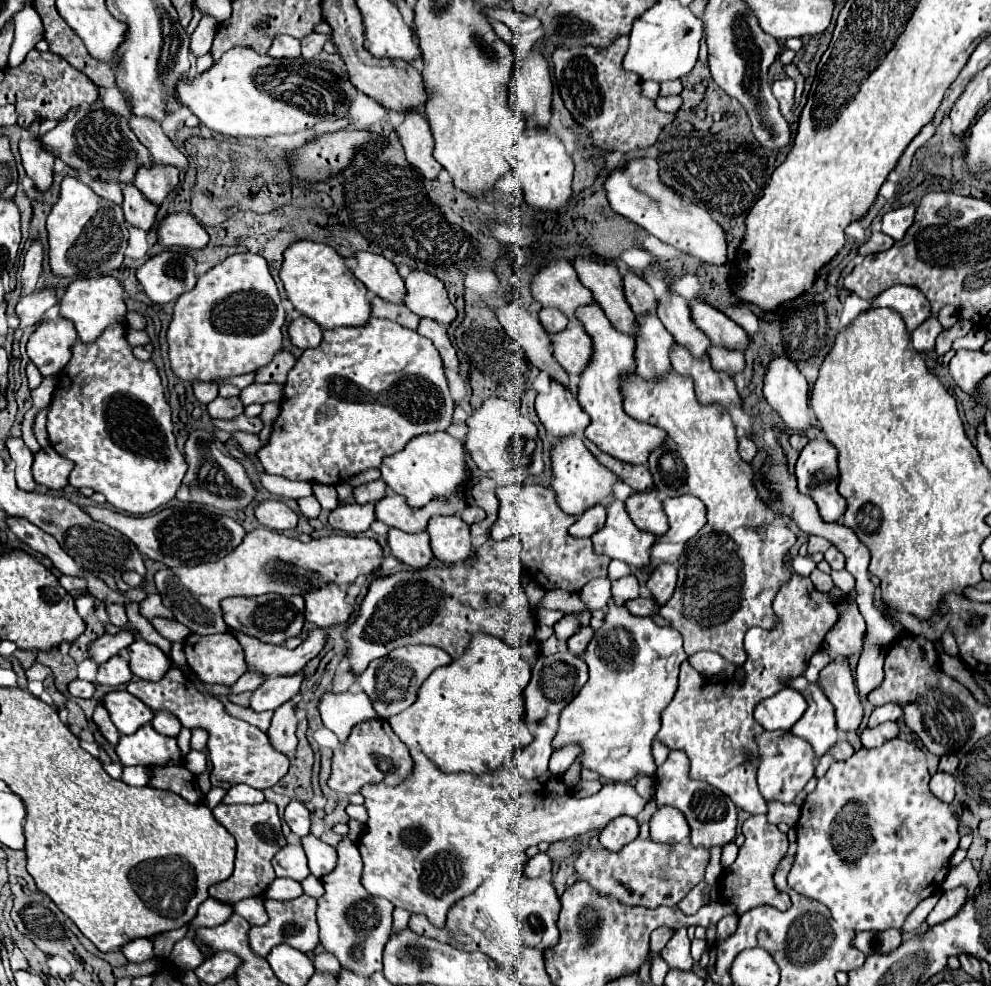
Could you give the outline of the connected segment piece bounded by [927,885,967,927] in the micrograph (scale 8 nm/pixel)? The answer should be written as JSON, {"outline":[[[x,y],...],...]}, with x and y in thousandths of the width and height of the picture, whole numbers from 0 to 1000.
{"outline":[[[974,898],[964,900],[964,902],[960,902],[960,904],[954,904],[954,906],[950,908],[948,916],[943,918],[943,922],[941,922],[941,924],[937,926],[937,930],[935,930],[937,940],[960,932],[960,930],[972,920],[974,912],[976,912],[976,900],[974,900]]]}

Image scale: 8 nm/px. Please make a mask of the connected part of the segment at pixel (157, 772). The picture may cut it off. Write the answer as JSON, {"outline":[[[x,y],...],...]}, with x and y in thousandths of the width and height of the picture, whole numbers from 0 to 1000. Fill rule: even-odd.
{"outline":[[[150,776],[150,796],[156,800],[169,800],[181,804],[191,814],[205,812],[205,806],[201,806],[199,788],[187,778],[187,776]]]}

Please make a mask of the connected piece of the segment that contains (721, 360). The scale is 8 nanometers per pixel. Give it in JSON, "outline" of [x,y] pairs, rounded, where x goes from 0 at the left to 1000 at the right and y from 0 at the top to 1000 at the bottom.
{"outline":[[[715,350],[715,364],[721,376],[732,376],[734,380],[750,376],[752,362],[746,354],[732,354],[730,350]]]}

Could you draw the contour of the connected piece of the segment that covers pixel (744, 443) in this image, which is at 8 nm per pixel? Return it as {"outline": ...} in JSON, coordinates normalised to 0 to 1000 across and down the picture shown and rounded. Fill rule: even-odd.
{"outline":[[[756,443],[746,445],[746,463],[750,468],[758,468],[762,463],[762,459],[764,459],[764,453],[762,453],[762,449]]]}

